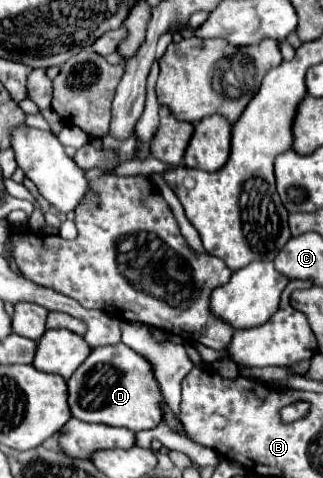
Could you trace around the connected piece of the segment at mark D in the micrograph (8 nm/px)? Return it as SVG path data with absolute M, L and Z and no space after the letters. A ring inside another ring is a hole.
M123 343L95 347L71 375L71 379L67 381L67 389L71 415L85 423L103 423L111 427L141 431L153 429L157 423L161 423L163 417L159 407L159 401L163 397L153 377L151 365Z

